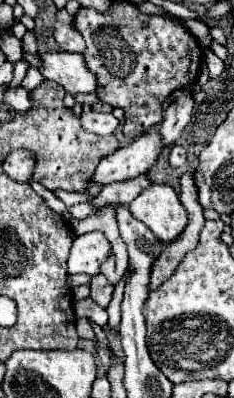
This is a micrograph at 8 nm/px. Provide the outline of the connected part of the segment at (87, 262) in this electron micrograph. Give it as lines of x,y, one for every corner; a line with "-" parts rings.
85,233
75,237
67,265
69,265
69,275
75,273
87,273
87,275
97,275
101,263
105,261
105,253
109,253
109,241
103,237
103,233

